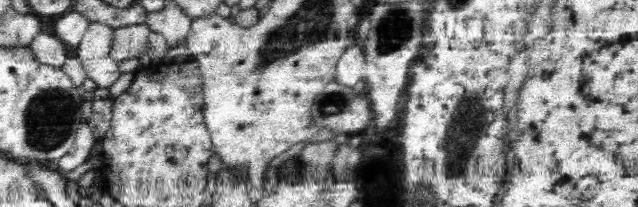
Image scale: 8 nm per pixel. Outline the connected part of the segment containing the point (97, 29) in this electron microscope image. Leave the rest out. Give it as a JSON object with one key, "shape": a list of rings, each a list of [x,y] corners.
{"shape":[[[92,22],[78,41],[73,54],[81,62],[110,57],[113,39],[114,28],[102,22]]]}

